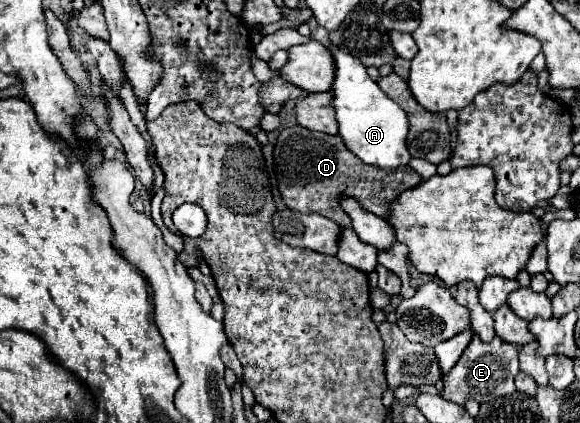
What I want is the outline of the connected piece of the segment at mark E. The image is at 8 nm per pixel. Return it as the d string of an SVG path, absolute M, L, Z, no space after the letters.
M474 334L472 342L460 356L458 364L450 370L450 374L446 378L442 378L444 390L440 394L446 400L452 400L456 404L464 404L468 400L492 402L494 398L502 398L516 390L516 386L514 386L516 374L518 374L518 346L516 344L506 344L500 338L494 338L492 342L484 344Z

